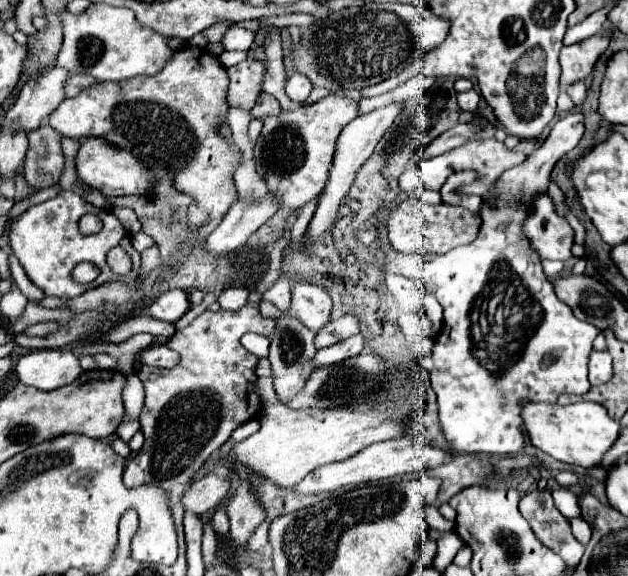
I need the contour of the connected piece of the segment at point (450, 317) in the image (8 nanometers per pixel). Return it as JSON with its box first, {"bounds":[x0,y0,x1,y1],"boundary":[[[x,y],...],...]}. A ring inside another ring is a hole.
{"bounds":[376,114,598,454],"boundary":[[[572,114],[572,116],[566,116],[564,120],[558,120],[550,132],[550,136],[546,138],[546,142],[536,150],[532,152],[520,166],[516,168],[510,168],[508,174],[504,174],[500,178],[500,184],[496,188],[496,204],[498,204],[498,210],[490,210],[486,204],[482,208],[482,214],[480,218],[484,220],[482,226],[480,226],[480,234],[478,238],[468,244],[468,246],[460,246],[446,252],[446,254],[402,254],[394,248],[386,248],[386,244],[382,240],[376,240],[380,242],[380,248],[382,248],[382,264],[386,264],[386,272],[394,272],[394,274],[402,274],[402,276],[408,276],[408,278],[414,278],[414,280],[422,280],[424,286],[428,288],[428,292],[434,292],[438,302],[442,304],[444,308],[444,322],[442,322],[442,328],[438,332],[438,338],[434,338],[434,348],[432,348],[432,354],[434,354],[434,372],[432,372],[432,390],[436,392],[438,396],[438,406],[440,406],[440,426],[442,426],[442,432],[448,440],[448,448],[452,452],[490,452],[490,454],[514,454],[514,452],[520,452],[526,442],[528,442],[528,436],[526,436],[526,430],[524,430],[524,418],[522,418],[522,400],[526,402],[556,402],[560,394],[586,394],[588,388],[590,388],[590,382],[588,382],[588,356],[590,356],[590,350],[592,350],[592,340],[596,338],[598,334],[598,328],[588,324],[588,322],[582,322],[578,320],[572,310],[556,298],[554,294],[554,286],[548,282],[544,270],[542,270],[542,264],[540,264],[540,256],[536,256],[536,252],[532,252],[532,248],[528,248],[528,240],[524,240],[524,232],[520,228],[520,224],[524,224],[524,216],[528,216],[528,208],[524,206],[518,206],[518,204],[508,204],[508,200],[512,200],[512,194],[514,196],[528,196],[528,200],[532,200],[532,196],[536,196],[536,192],[546,192],[548,190],[548,182],[550,182],[550,172],[554,168],[554,164],[566,154],[570,152],[582,138],[582,132],[584,132],[584,126],[582,126],[582,120],[584,116],[582,114]]]}

